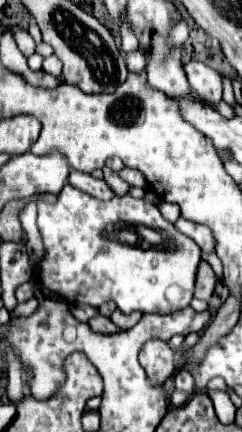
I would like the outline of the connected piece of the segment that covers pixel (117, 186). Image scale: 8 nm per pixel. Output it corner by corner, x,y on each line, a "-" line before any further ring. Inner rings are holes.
104,167
102,171
104,171
104,181
108,181
108,185
112,187
112,191
114,191
116,195
124,197
124,195
128,195
128,193
130,193
130,185
128,185
126,181
122,181
122,179
118,177
118,173
110,171
108,167

